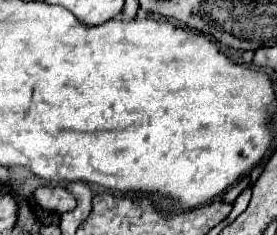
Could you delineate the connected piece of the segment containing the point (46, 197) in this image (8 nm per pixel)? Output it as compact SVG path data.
M62 185L40 187L34 191L34 199L42 209L54 211L54 213L66 213L76 207L76 197L72 193L68 193L66 187L62 187Z

